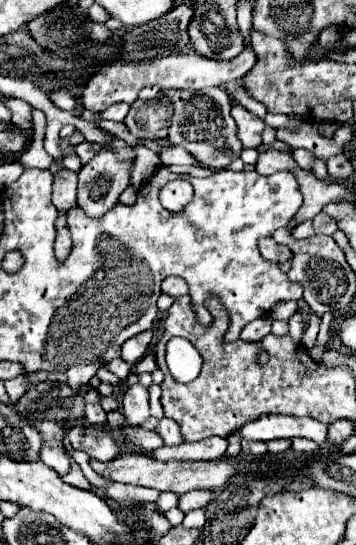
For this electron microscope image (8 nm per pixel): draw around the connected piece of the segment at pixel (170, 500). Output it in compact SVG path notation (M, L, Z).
M160 493L158 501L156 501L156 507L160 511L168 511L168 509L176 507L176 503L178 503L178 495L176 493Z

